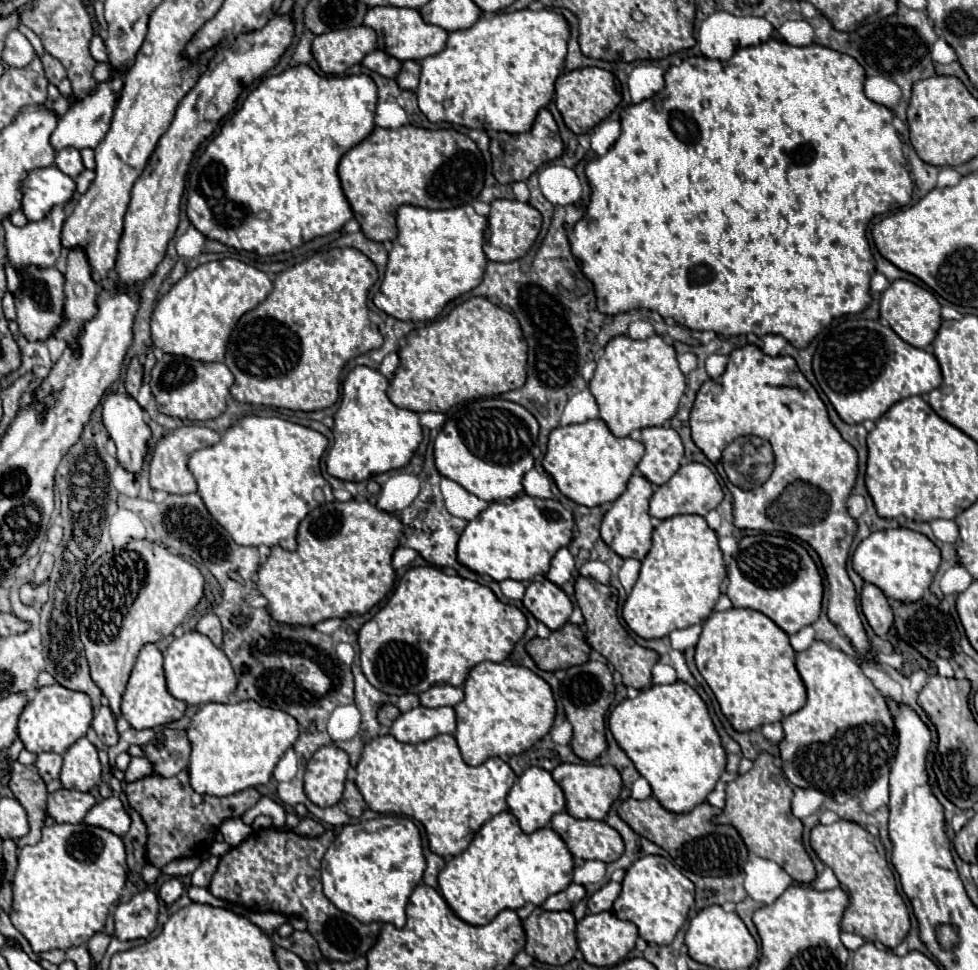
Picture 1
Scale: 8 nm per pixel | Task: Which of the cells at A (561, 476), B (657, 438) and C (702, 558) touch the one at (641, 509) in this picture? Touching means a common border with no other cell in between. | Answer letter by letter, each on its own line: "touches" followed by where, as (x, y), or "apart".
A: touches (625, 487)
B: touches (645, 478)
C: touches (650, 546)

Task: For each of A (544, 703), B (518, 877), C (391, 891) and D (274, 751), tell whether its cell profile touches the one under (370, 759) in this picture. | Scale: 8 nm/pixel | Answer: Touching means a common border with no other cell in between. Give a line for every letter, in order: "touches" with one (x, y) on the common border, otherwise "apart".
A: touches (470, 764)
B: touches (477, 832)
C: touches (399, 815)
D: apart

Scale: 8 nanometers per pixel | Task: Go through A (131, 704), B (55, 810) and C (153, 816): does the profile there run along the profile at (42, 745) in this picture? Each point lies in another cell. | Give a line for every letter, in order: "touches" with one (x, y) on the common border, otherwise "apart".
A: apart
B: apart
C: apart

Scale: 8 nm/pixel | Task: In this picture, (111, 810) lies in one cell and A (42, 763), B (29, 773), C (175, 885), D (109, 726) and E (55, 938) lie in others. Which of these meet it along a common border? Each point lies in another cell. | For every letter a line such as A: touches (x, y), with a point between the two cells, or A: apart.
A: apart
B: apart
C: apart
D: apart
E: touches (102, 828)

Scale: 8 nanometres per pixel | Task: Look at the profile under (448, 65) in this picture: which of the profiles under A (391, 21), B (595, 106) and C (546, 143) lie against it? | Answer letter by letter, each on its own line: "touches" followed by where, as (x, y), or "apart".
A: touches (438, 52)
B: touches (554, 84)
C: touches (518, 132)

